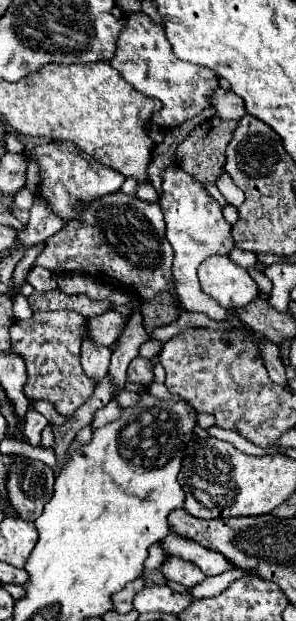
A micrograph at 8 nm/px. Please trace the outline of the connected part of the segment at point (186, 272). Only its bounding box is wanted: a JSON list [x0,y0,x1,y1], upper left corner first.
[159,166,235,322]

